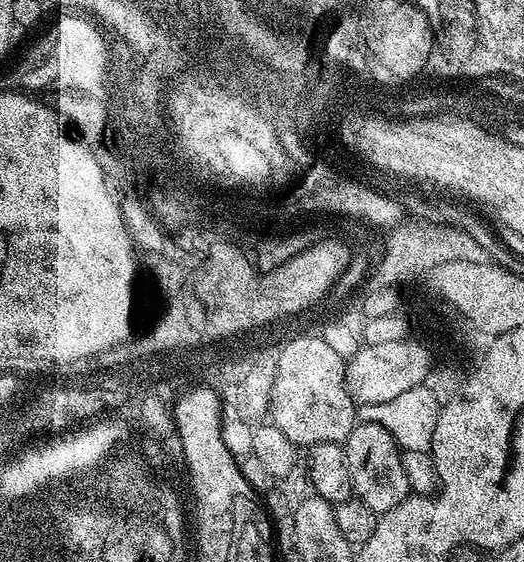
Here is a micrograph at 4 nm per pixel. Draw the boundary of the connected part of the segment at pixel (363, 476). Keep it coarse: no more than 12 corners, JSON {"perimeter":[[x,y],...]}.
{"perimeter":[[355,422],[344,450],[354,495],[377,513],[411,494],[384,425]]}

